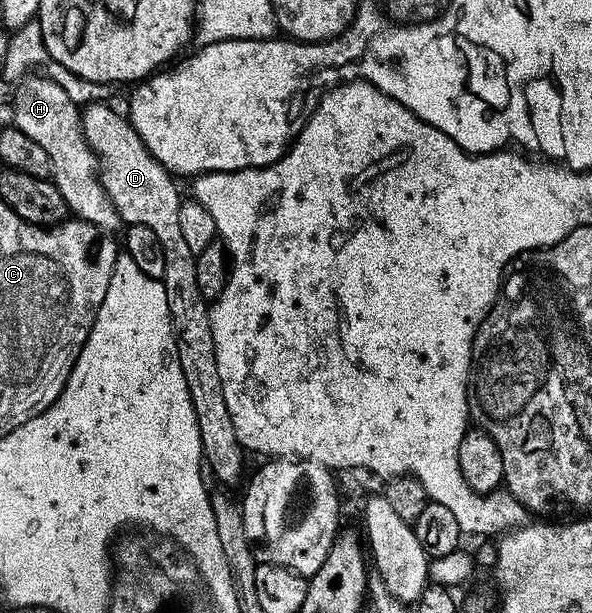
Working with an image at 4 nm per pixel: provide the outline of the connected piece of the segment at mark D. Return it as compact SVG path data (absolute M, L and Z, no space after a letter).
M106 102L86 104L81 114L81 128L88 144L98 156L98 179L104 191L111 197L122 222L128 226L133 224L151 227L163 247L165 271L161 278L164 291L167 293L168 311L171 313L173 331L176 333L179 365L183 369L183 377L187 380L187 393L191 393L191 405L195 409L195 421L201 438L201 454L204 462L213 470L213 475L221 483L237 483L241 479L241 470L245 467L247 452L242 447L235 433L235 425L231 425L231 413L227 413L227 401L223 398L223 385L219 381L219 361L215 361L214 335L210 329L210 308L202 297L199 285L196 284L196 255L191 253L183 232L180 231L179 209L183 202L174 176L146 148L138 131L128 118L109 107Z

